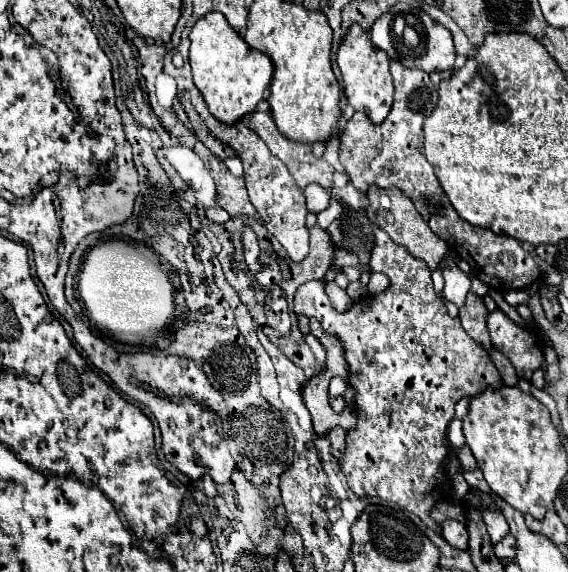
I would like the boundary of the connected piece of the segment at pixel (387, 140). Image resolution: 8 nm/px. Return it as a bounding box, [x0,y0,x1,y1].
[339,61,541,293]

